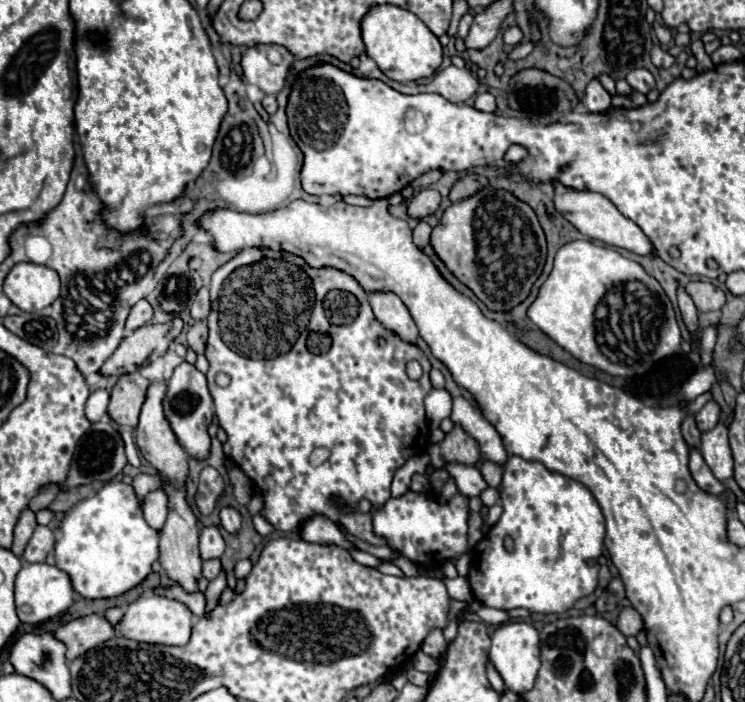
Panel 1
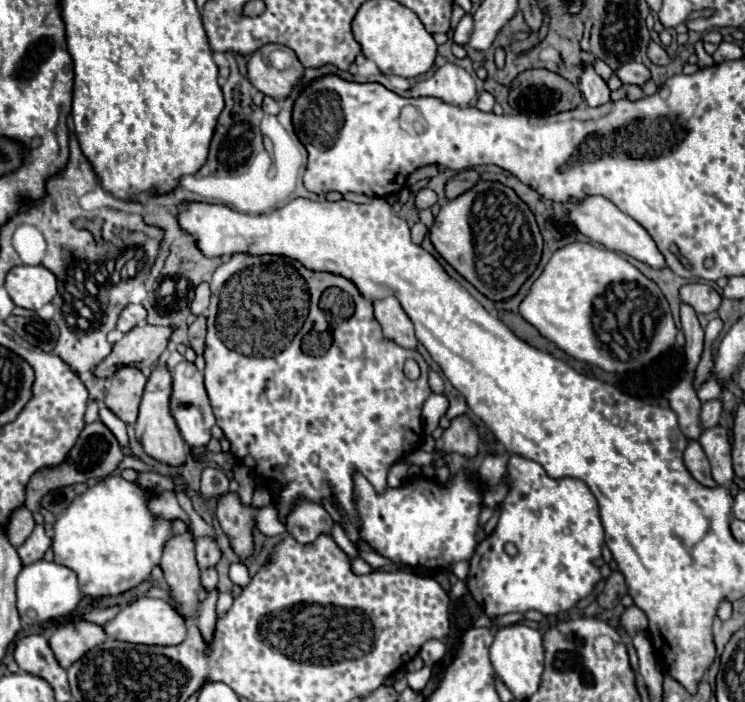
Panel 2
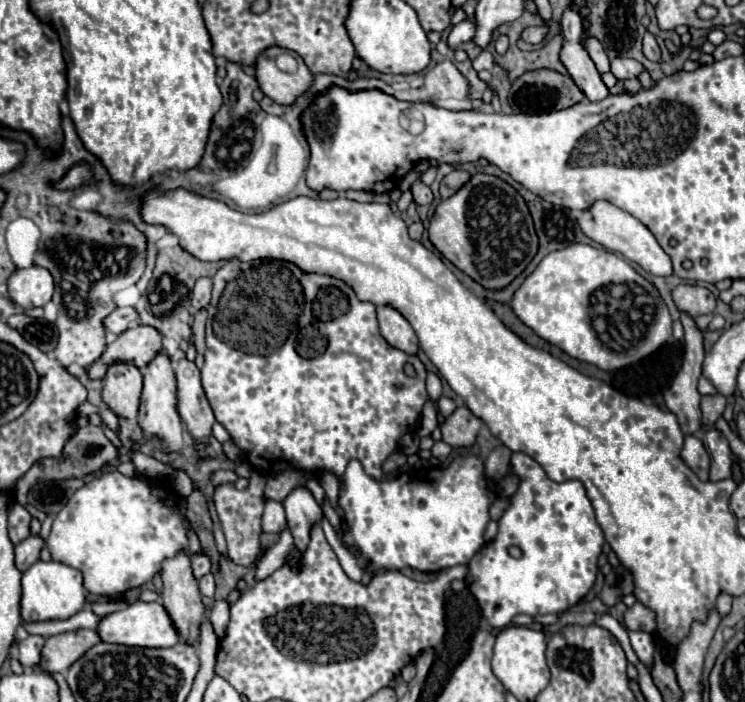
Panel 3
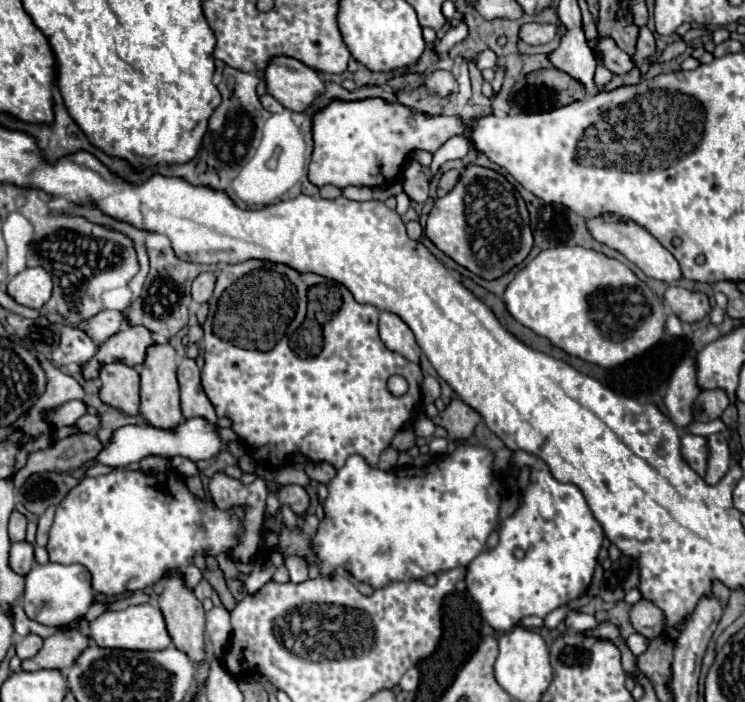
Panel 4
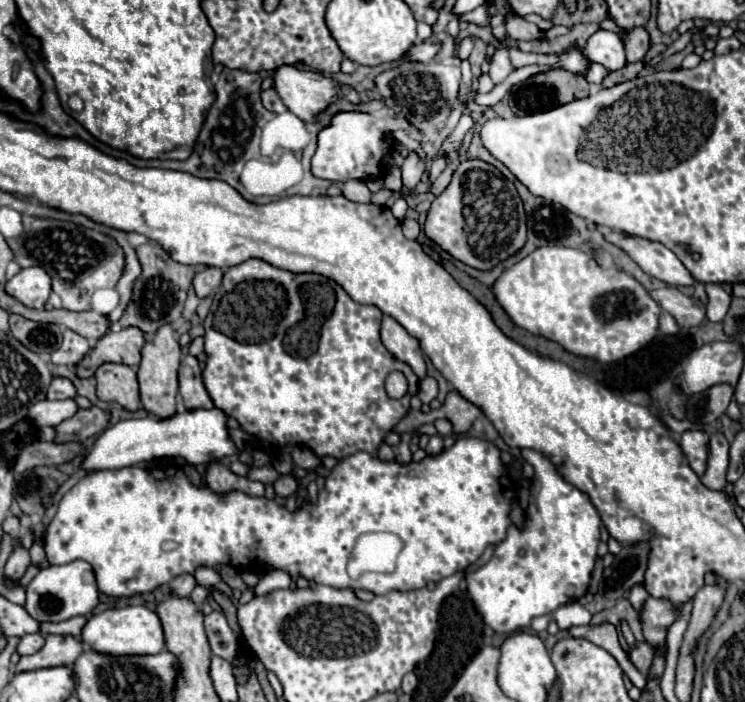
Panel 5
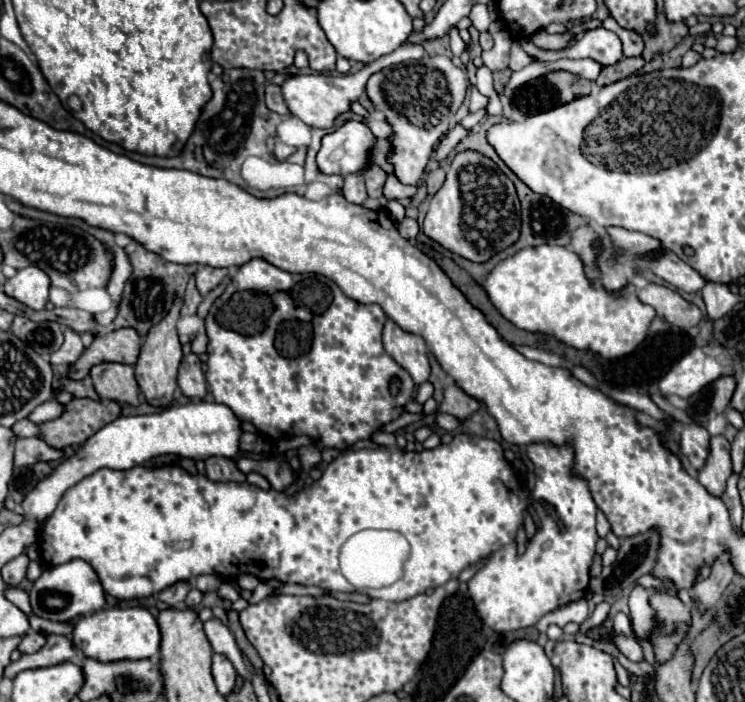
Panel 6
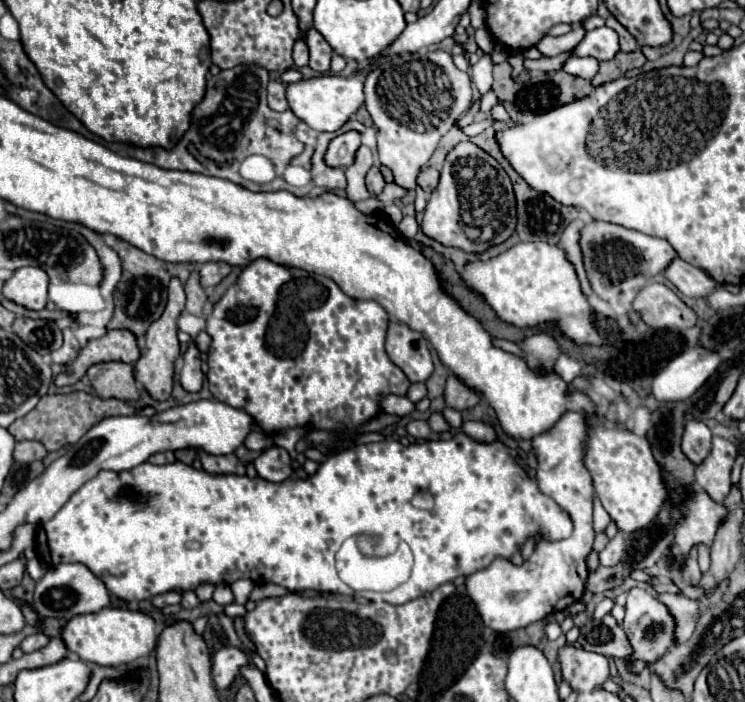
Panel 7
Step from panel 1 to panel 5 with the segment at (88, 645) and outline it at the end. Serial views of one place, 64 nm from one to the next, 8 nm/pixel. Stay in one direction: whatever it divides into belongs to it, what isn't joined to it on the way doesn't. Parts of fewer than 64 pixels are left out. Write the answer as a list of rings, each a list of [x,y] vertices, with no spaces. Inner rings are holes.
[[[46,636],[46,644],[32,656],[22,656],[16,664],[16,674],[24,670],[38,670],[50,666],[72,666],[76,658],[84,652],[84,646],[74,636]]]

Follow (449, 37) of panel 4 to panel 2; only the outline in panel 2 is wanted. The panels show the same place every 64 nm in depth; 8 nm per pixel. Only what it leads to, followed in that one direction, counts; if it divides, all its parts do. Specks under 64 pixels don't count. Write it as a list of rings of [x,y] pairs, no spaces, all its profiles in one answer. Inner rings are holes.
[[[466,14],[462,20],[460,20],[460,24],[456,26],[456,30],[454,30],[454,36],[452,36],[452,40],[456,42],[456,44],[460,44],[460,46],[464,46],[468,40],[470,40],[470,34],[472,34],[472,28],[474,28],[474,22],[472,22],[472,16],[470,14]]]

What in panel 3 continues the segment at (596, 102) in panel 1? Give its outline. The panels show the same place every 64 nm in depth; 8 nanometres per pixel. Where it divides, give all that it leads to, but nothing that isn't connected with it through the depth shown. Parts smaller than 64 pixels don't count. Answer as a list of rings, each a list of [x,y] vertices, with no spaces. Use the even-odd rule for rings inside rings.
[[[568,4],[562,12],[562,50],[560,62],[564,64],[566,72],[572,76],[576,86],[586,94],[588,100],[602,100],[608,96],[608,88],[600,80],[600,72],[596,70],[592,58],[588,56],[582,44],[582,18],[580,14]]]

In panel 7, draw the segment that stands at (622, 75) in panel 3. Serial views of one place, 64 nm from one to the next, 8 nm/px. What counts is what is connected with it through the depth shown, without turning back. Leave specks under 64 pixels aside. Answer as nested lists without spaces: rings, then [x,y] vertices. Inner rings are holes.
[[[602,26],[602,28],[596,28],[596,30],[590,30],[584,40],[572,50],[576,56],[592,56],[596,60],[610,60],[616,56],[616,52],[620,50],[618,46],[618,34],[608,28],[608,26]]]

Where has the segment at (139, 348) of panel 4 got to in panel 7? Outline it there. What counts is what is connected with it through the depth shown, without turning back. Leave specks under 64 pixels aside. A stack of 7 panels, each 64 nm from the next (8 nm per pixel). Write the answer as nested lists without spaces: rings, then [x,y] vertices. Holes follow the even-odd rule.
[[[108,330],[102,338],[90,340],[74,358],[66,364],[64,372],[56,376],[56,386],[70,386],[78,382],[86,370],[98,362],[136,362],[140,356],[136,346],[136,336],[128,330]]]

